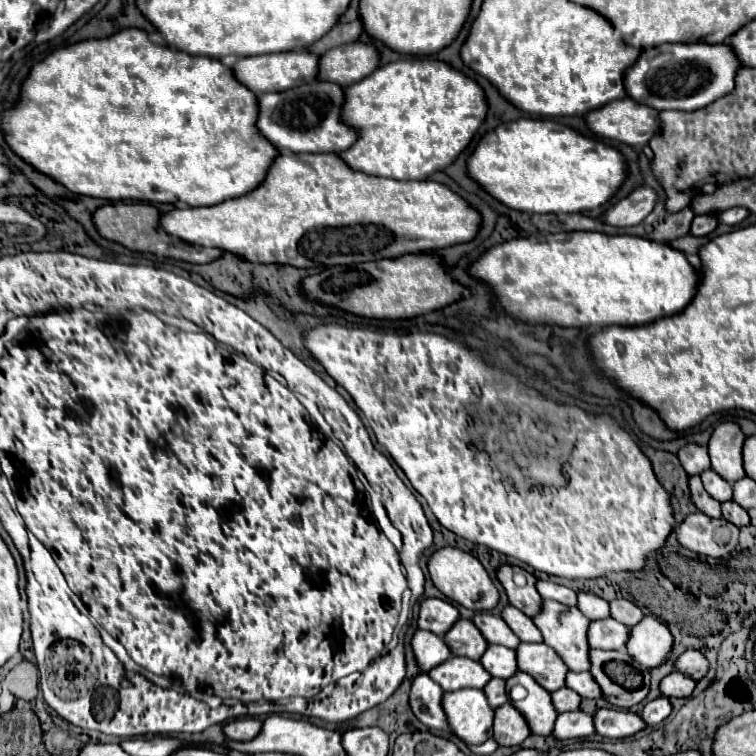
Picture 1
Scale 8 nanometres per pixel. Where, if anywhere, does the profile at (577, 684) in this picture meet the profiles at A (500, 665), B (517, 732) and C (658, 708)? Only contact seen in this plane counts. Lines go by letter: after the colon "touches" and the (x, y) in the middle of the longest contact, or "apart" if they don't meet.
A: apart
B: apart
C: apart

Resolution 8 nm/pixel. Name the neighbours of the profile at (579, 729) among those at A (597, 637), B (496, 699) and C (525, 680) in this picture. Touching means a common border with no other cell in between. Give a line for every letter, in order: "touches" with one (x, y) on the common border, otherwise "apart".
A: apart
B: apart
C: touches (555, 723)

